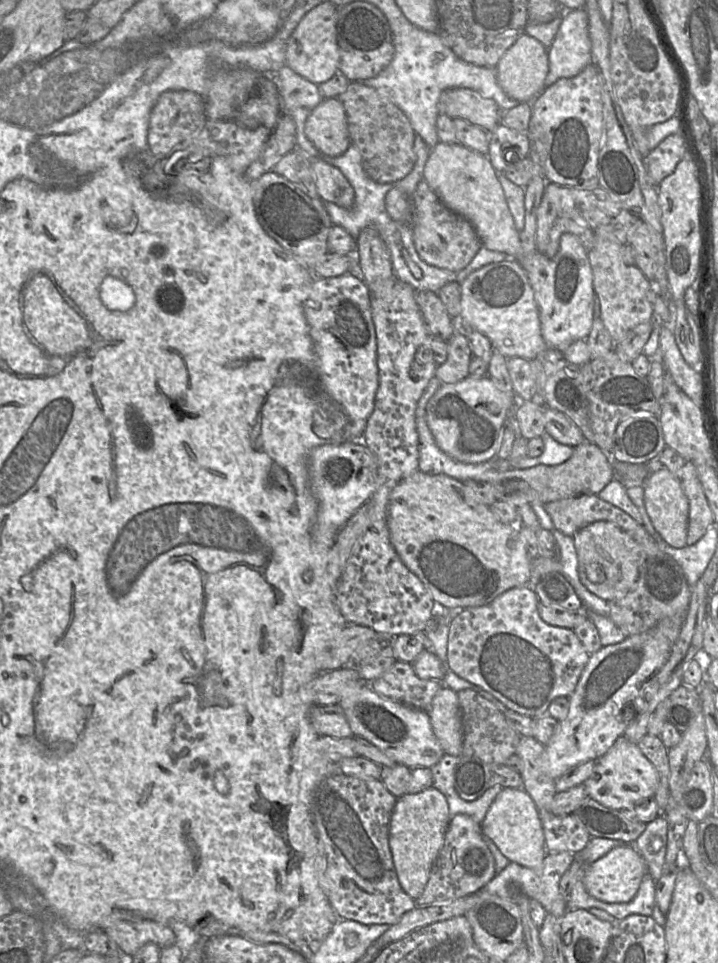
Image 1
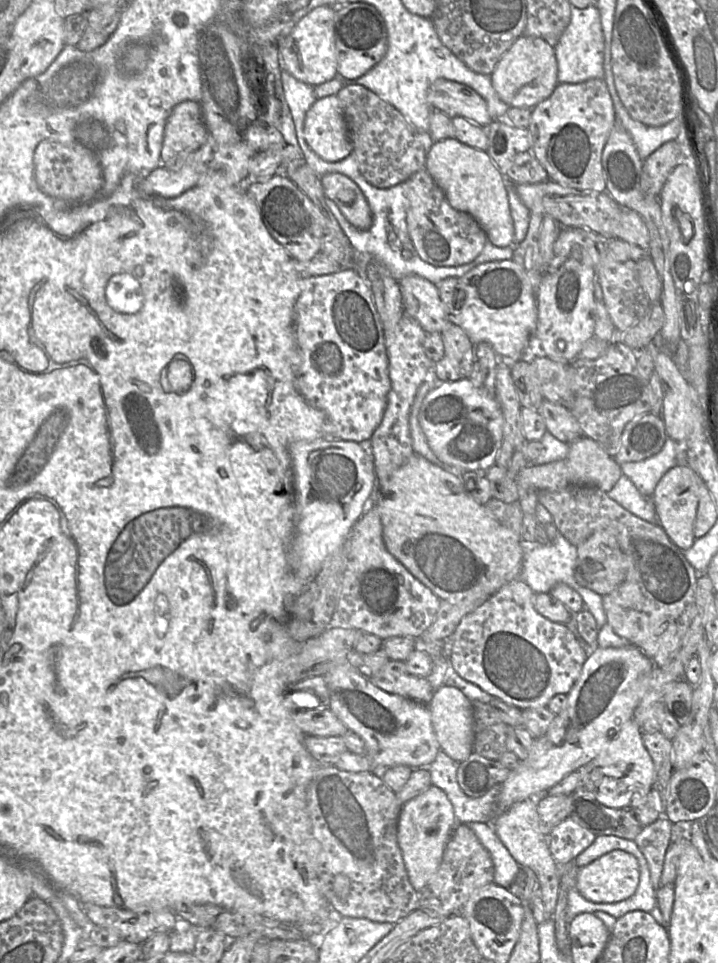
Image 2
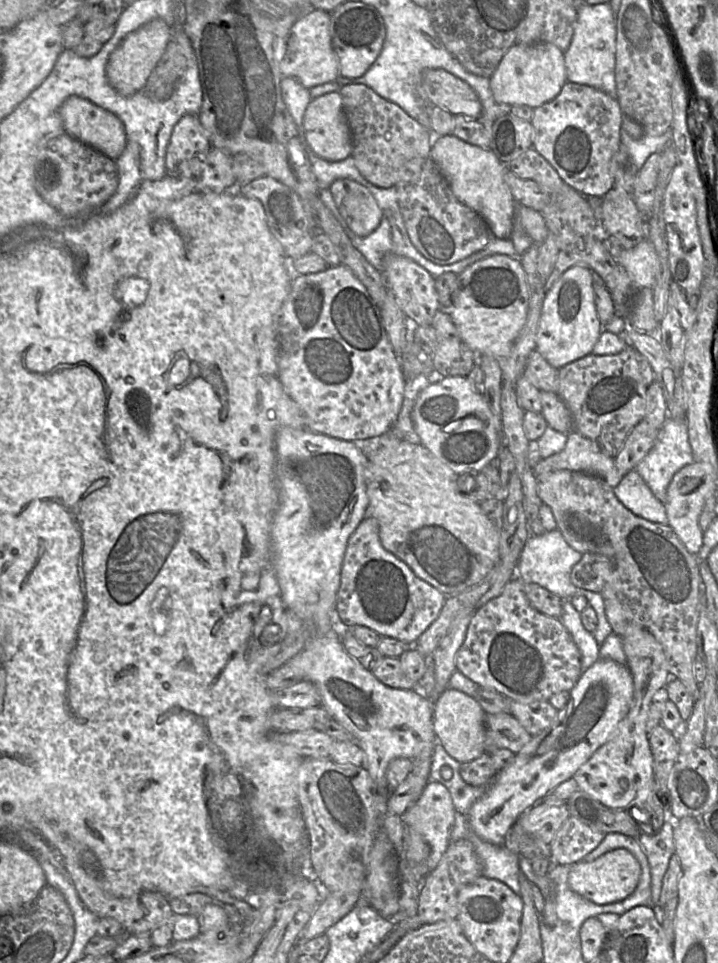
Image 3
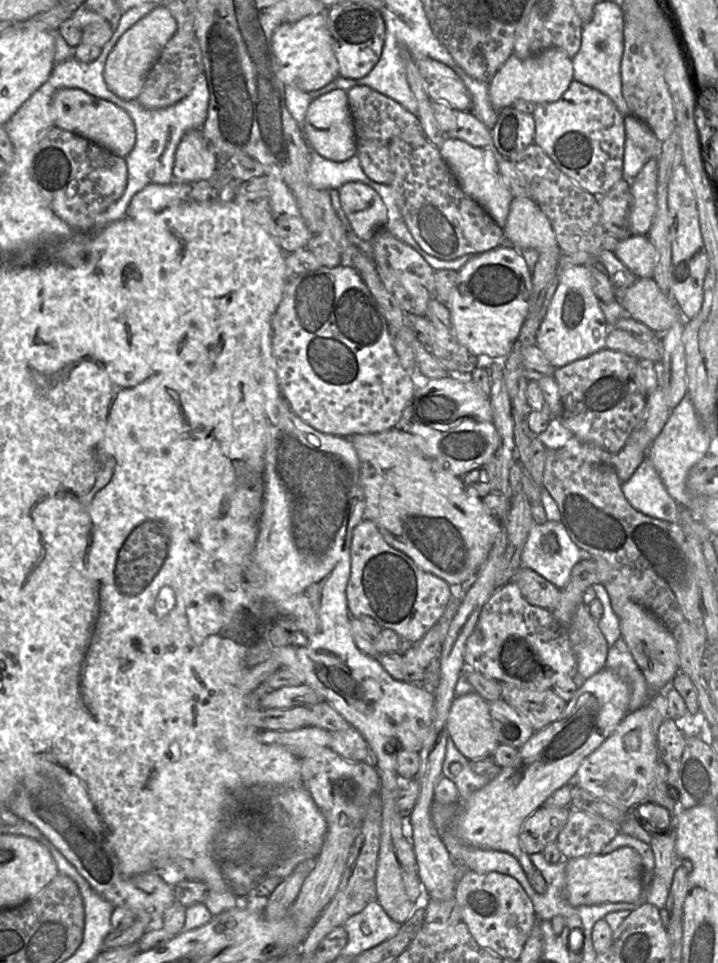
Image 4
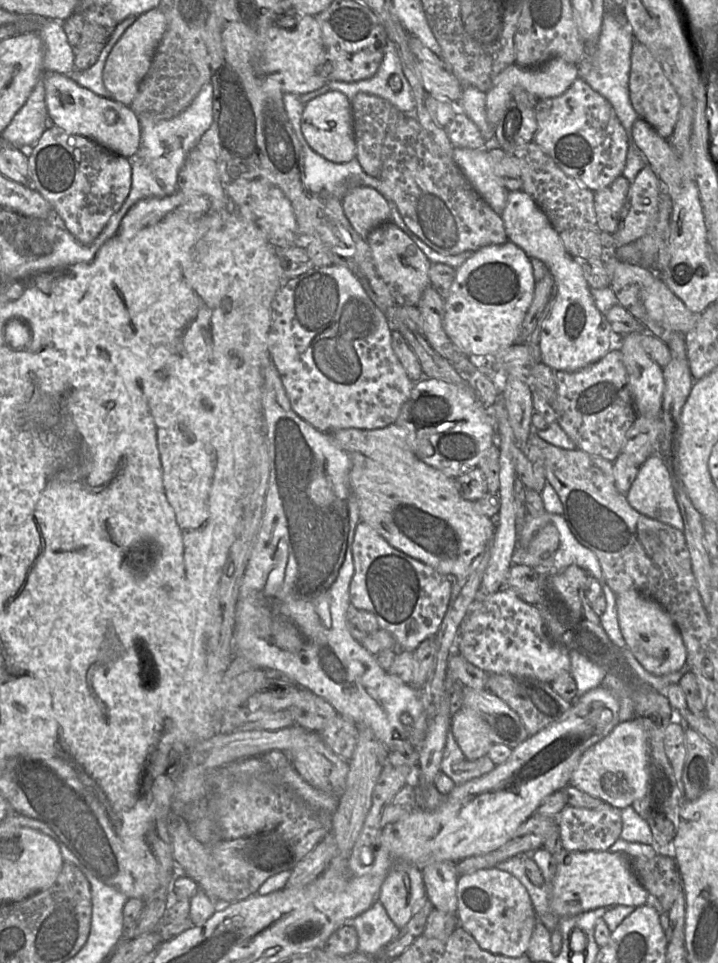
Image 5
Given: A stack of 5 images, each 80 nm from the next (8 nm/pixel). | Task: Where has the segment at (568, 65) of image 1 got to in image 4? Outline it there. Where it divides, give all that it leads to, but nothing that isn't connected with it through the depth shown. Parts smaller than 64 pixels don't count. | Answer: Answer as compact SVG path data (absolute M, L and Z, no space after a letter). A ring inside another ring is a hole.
M598 1L593 9L591 20L583 24L581 46L571 59L573 80L594 88L608 96L623 116L630 114L627 103L622 95L620 64L623 54L624 15L615 2Z

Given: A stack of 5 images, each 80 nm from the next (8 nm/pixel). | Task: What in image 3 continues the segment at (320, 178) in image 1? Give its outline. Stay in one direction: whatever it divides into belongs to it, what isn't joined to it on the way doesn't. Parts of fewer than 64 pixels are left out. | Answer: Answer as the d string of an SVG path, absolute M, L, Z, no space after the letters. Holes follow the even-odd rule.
M337 179L328 188L349 228L366 237L380 224L383 213L371 192L351 179Z

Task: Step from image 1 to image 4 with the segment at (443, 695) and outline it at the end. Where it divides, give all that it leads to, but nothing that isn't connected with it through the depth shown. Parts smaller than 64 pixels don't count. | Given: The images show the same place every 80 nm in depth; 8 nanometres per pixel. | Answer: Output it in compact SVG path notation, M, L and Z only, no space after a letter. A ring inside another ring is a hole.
M475 692L457 697L452 702L446 721L448 736L469 761L492 757L499 745L488 705Z

